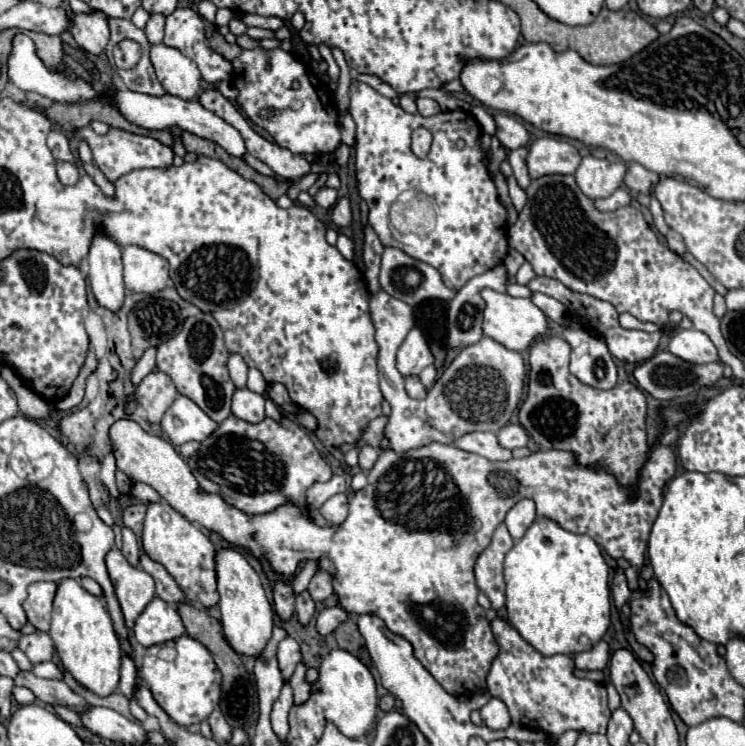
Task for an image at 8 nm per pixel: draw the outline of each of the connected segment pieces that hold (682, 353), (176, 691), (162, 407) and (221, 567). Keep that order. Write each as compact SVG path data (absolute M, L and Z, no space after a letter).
M685 329L685 331L675 333L671 337L667 349L673 355L677 355L677 357L689 361L689 363L719 361L717 347L709 339L709 335L705 335L703 331L697 331L697 329Z
M183 635L173 641L177 649L177 659L167 663L157 655L145 653L141 679L143 685L153 693L153 699L163 707L163 711L181 727L199 723L211 715L215 705L221 700L221 673L213 663L211 653L189 635Z
M153 369L137 387L137 401L143 407L149 423L159 423L175 399L177 389L171 377L159 369Z
M221 547L215 553L215 571L217 571L217 591L221 595L221 625L229 645L241 655L257 657L265 643L269 641L273 629L273 607L265 595L261 579L257 571L249 565L243 553L233 547Z

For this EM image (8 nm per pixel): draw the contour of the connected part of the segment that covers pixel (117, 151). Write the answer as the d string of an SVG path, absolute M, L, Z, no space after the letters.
M85 127L77 133L79 137L85 137L89 141L89 147L93 151L93 161L109 181L115 181L133 169L149 169L149 167L161 169L161 167L173 165L173 149L159 143L153 137L141 137L141 135L121 131L121 129L109 129L107 135L97 135L91 127Z

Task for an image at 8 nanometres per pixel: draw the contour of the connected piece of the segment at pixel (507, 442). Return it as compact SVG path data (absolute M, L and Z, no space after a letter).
M509 423L509 425L505 425L505 427L497 433L497 437L499 437L499 443L501 443L503 447L507 447L507 449L525 447L527 441L529 441L527 431L525 431L519 423Z

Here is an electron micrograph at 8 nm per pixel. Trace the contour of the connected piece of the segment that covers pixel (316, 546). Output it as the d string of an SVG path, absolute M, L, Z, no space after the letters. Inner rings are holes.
M695 403L661 407L665 429L657 437L653 447L649 447L647 461L639 469L639 481L631 487L623 487L611 473L607 473L599 465L579 465L571 451L535 451L533 455L523 459L493 463L481 455L443 443L431 443L401 455L387 449L379 455L377 463L367 473L367 487L363 491L357 491L349 501L349 517L341 525L331 527L315 525L295 505L283 505L271 513L249 517L235 507L229 507L219 495L199 493L189 465L173 449L173 445L155 433L143 431L143 427L129 417L117 419L109 429L109 437L119 471L127 473L133 481L151 485L185 519L197 521L199 525L223 535L233 547L245 547L259 561L265 559L277 573L293 575L299 561L319 559L321 569L333 575L333 587L345 611L357 615L375 613L377 617L381 617L391 633L401 635L413 645L413 655L443 685L447 693L455 697L469 697L473 693L485 691L485 677L499 653L499 645L491 633L491 623L485 617L485 609L477 603L479 589L475 585L473 565L477 561L477 555L489 545L495 527L503 523L509 507L513 507L521 499L531 497L535 501L537 515L555 521L559 527L571 533L589 535L611 559L629 561L629 567L625 569L627 585L631 591L637 591L637 577L645 565L649 531L661 509L663 489L677 471L675 445L679 439L679 425L691 419L691 411L695 407ZM429 647L435 647L435 659L427 657Z

